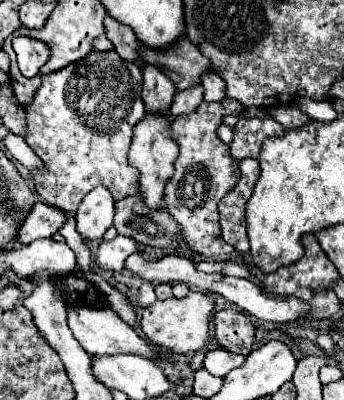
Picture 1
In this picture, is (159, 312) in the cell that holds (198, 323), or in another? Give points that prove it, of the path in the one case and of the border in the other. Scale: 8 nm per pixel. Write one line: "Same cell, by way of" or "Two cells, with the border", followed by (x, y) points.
Same cell, by way of (177, 324)

